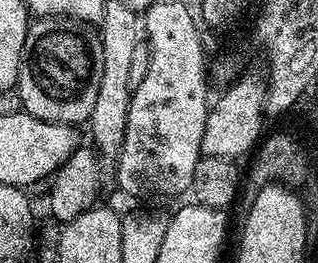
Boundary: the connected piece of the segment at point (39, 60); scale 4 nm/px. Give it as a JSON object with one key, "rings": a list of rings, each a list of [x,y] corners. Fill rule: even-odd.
{"rings":[[[46,17],[31,22],[28,33],[24,37],[24,53],[20,53],[20,73],[16,88],[18,99],[22,102],[19,104],[26,114],[49,123],[82,125],[89,120],[92,109],[96,105],[96,95],[100,93],[100,77],[104,69],[102,46],[93,30],[79,29],[74,25],[50,27],[50,23],[51,20]]]}

